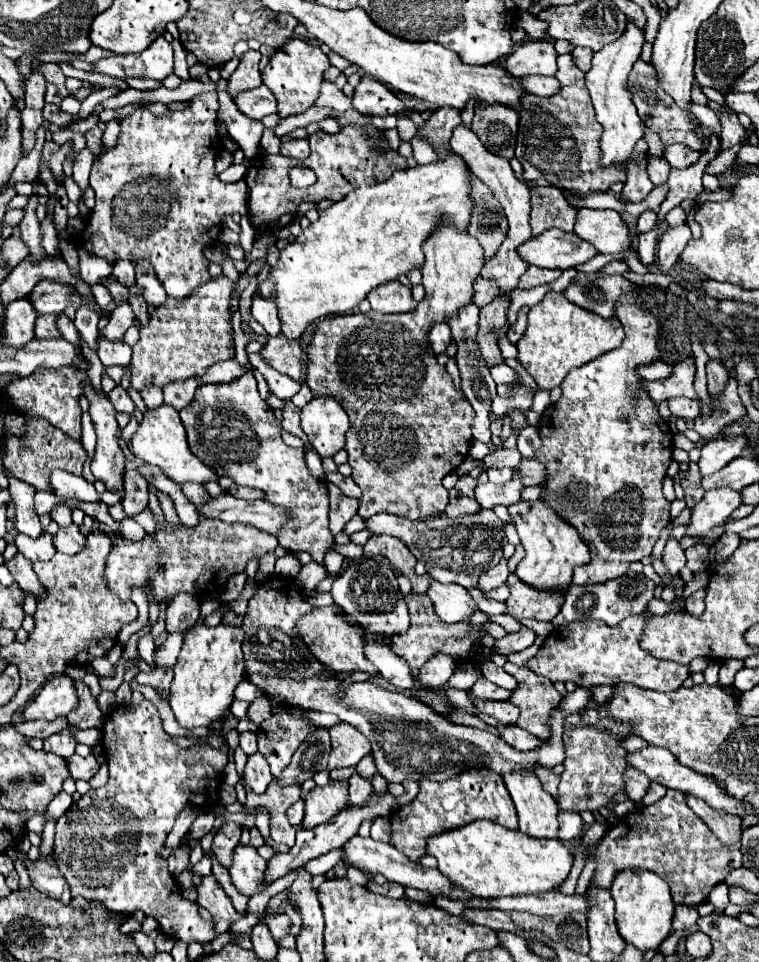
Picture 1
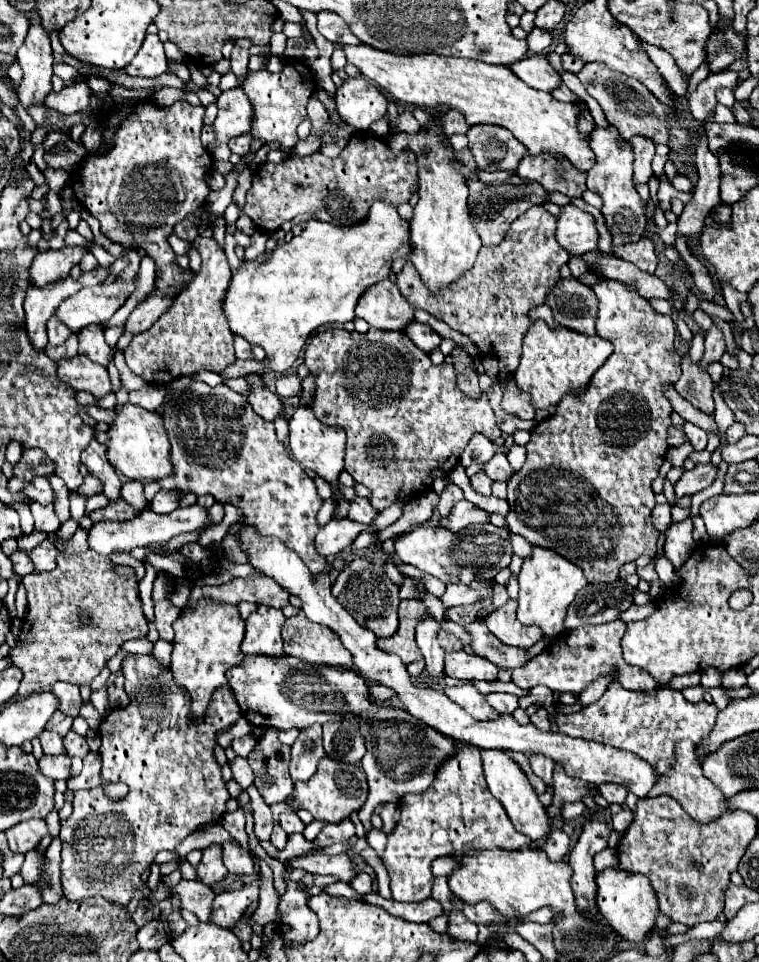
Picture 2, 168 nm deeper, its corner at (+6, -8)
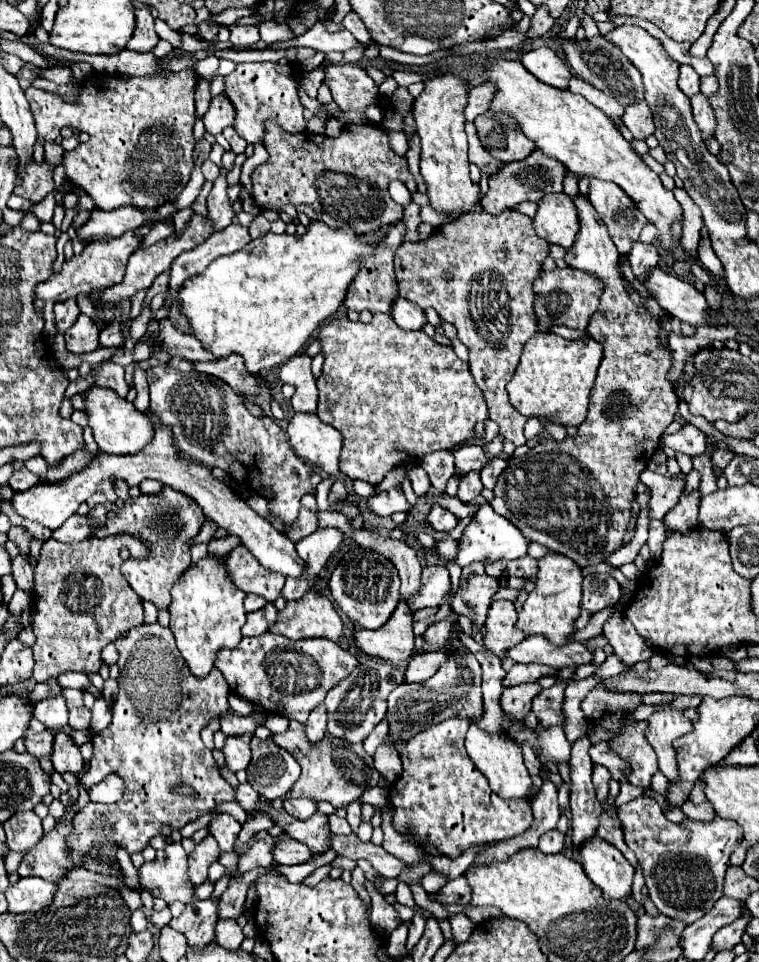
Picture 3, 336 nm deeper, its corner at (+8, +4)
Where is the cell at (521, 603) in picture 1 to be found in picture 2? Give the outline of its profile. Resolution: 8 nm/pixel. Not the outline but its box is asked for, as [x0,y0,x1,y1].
[486,602,542,648]

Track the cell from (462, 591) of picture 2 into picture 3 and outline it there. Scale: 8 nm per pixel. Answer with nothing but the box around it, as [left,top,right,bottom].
[410,566,452,610]

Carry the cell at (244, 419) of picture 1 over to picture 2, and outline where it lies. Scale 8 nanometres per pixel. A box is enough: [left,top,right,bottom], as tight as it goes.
[144,382,328,572]

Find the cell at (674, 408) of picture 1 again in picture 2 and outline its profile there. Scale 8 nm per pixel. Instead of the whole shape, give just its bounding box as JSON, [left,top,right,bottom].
[684,424,708,450]

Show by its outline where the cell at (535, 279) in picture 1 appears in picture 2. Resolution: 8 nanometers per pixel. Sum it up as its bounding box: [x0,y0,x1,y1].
[396,206,568,434]

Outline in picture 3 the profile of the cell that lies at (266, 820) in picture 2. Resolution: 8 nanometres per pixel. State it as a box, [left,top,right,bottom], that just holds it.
[236,784,258,814]

